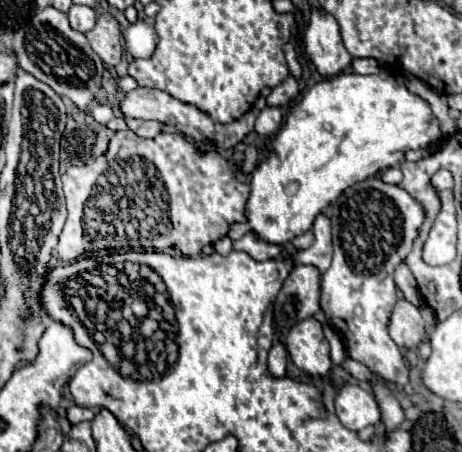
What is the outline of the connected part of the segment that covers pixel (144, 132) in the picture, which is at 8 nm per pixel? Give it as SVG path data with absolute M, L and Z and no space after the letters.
M126 119L128 129L134 131L140 137L154 137L164 129L164 123L160 121L144 121L144 119Z

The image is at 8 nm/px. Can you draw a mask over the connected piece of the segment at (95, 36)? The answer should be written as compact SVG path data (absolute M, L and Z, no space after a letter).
M102 13L96 21L96 27L86 33L92 49L100 55L100 59L108 65L116 65L122 57L122 45L120 45L120 27L118 21L110 13Z

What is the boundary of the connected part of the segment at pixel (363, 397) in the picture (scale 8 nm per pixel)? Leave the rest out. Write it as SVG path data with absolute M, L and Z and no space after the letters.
M356 383L344 385L334 399L340 423L350 431L362 431L380 421L380 409L374 395Z

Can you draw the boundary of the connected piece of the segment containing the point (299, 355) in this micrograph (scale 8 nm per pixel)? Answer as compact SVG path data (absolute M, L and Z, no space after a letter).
M314 317L304 319L290 329L286 347L294 365L312 377L326 375L332 369L330 345L322 333L322 325Z

